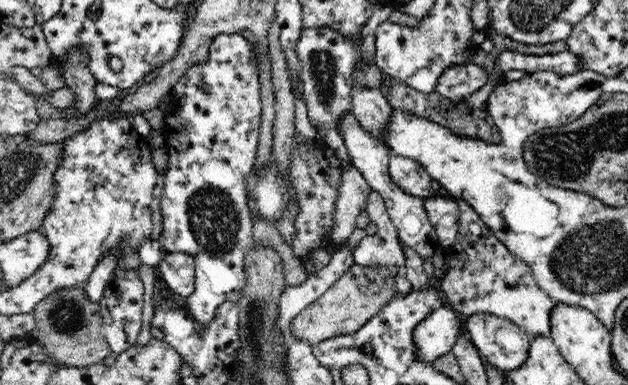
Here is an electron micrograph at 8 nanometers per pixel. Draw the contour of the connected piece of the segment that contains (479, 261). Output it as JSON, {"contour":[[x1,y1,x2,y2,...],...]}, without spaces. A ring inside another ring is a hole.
{"contour":[[463,199,456,200,459,209,457,241,446,249,449,257,448,268,440,280,440,288,445,292,448,307,462,318,477,313,489,313,516,323,529,337,550,336,551,322,556,302,541,289,535,281,531,268,499,242,482,218]]}

